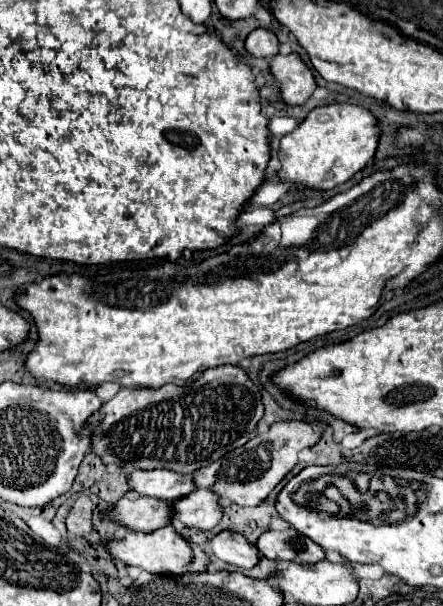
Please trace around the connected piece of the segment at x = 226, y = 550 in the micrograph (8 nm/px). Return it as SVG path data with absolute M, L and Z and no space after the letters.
M221 531L211 539L211 549L215 557L241 569L251 569L259 563L259 549L249 543L241 533Z

